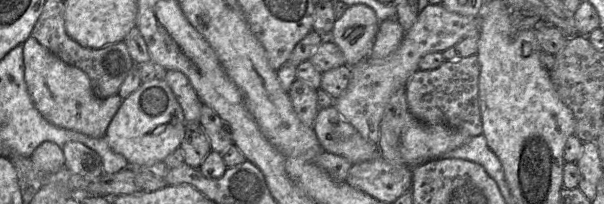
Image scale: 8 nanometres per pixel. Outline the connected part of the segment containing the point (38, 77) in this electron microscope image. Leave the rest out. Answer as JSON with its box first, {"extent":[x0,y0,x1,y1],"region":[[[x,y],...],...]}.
{"extent":[22,37,123,138],"region":[[[34,37],[27,38],[22,46],[25,83],[41,115],[55,126],[77,131],[92,138],[104,137],[123,99],[118,95],[98,97],[91,87],[88,76],[82,70],[63,62]]]}

